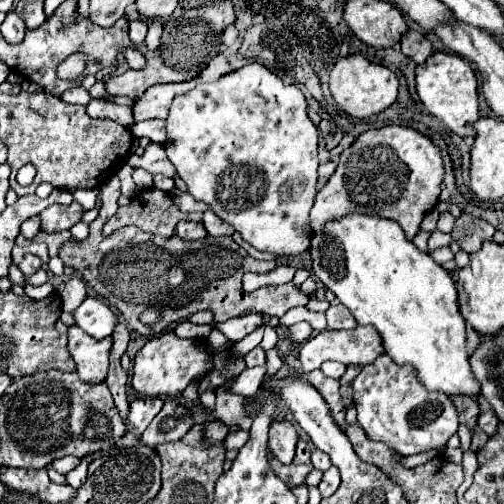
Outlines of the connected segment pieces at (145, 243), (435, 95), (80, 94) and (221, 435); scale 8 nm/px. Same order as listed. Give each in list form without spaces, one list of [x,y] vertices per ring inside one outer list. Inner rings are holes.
[[[97,220],[91,224],[91,234],[83,242],[67,242],[59,258],[81,272],[83,280],[97,296],[105,298],[105,302],[119,312],[129,322],[131,330],[141,336],[157,336],[165,332],[171,324],[187,318],[189,314],[211,310],[213,326],[225,322],[229,318],[245,316],[245,314],[267,314],[281,318],[287,310],[295,306],[305,306],[309,296],[303,294],[293,282],[281,286],[263,286],[255,292],[245,294],[241,288],[241,278],[245,272],[267,272],[277,267],[275,260],[264,261],[251,258],[239,244],[233,242],[231,236],[207,236],[201,240],[183,240],[179,236],[163,238],[157,234],[145,234],[141,228],[121,228],[111,236],[103,236],[95,228]],[[149,304],[165,304],[165,320],[157,324],[157,328],[145,328],[139,322],[141,308]]]
[[[435,52],[429,60],[415,70],[417,74],[417,94],[425,108],[441,118],[453,132],[465,134],[469,124],[479,118],[479,92],[477,92],[477,76],[467,60],[449,52]]]
[[[75,87],[65,91],[59,99],[70,104],[87,105],[92,96],[83,87]]]
[[[212,422],[205,426],[205,445],[215,444],[225,439],[229,428],[222,422]]]

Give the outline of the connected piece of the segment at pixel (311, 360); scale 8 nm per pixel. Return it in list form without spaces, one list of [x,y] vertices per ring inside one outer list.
[[[357,326],[353,330],[325,330],[325,332],[319,332],[315,338],[309,338],[305,346],[301,346],[301,352],[299,352],[301,374],[309,374],[315,368],[321,368],[325,360],[337,360],[347,366],[349,364],[367,366],[367,364],[373,364],[375,358],[381,356],[383,352],[385,352],[383,340],[373,326]]]

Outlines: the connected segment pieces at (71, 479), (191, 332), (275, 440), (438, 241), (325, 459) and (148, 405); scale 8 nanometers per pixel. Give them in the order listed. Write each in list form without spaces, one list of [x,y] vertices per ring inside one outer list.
[[[83,458],[81,464],[65,476],[65,484],[69,484],[71,488],[81,488],[85,484],[85,478],[87,478],[87,466],[89,466],[89,458]]]
[[[188,320],[178,323],[174,332],[180,338],[207,339],[211,333],[212,326],[208,324],[196,325]]]
[[[273,422],[271,430],[269,430],[269,444],[271,444],[271,452],[273,456],[283,462],[283,464],[291,464],[293,456],[295,456],[295,444],[297,444],[297,432],[295,426],[291,422]]]
[[[435,230],[435,232],[431,232],[431,238],[429,238],[429,252],[437,250],[441,246],[449,246],[449,242],[451,242],[449,234],[445,234],[441,230]]]
[[[313,450],[313,454],[311,454],[311,462],[313,462],[313,466],[315,466],[317,470],[327,470],[327,468],[331,466],[329,456],[323,454],[321,450]]]
[[[143,398],[143,400],[131,402],[131,412],[129,412],[131,426],[135,426],[139,432],[143,432],[149,426],[149,422],[159,414],[161,408],[163,408],[161,398]]]

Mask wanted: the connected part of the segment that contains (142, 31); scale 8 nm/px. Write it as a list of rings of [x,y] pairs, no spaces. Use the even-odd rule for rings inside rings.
[[[137,18],[137,20],[129,20],[129,36],[135,44],[141,44],[145,40],[147,34],[147,22]]]

